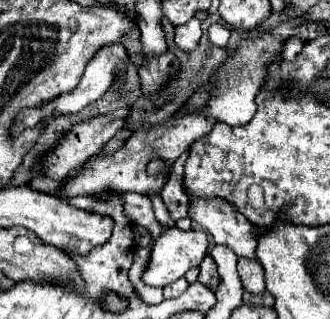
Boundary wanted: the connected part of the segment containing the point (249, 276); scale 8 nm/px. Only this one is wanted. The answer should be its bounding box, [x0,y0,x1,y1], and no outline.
[238,257,266,295]

